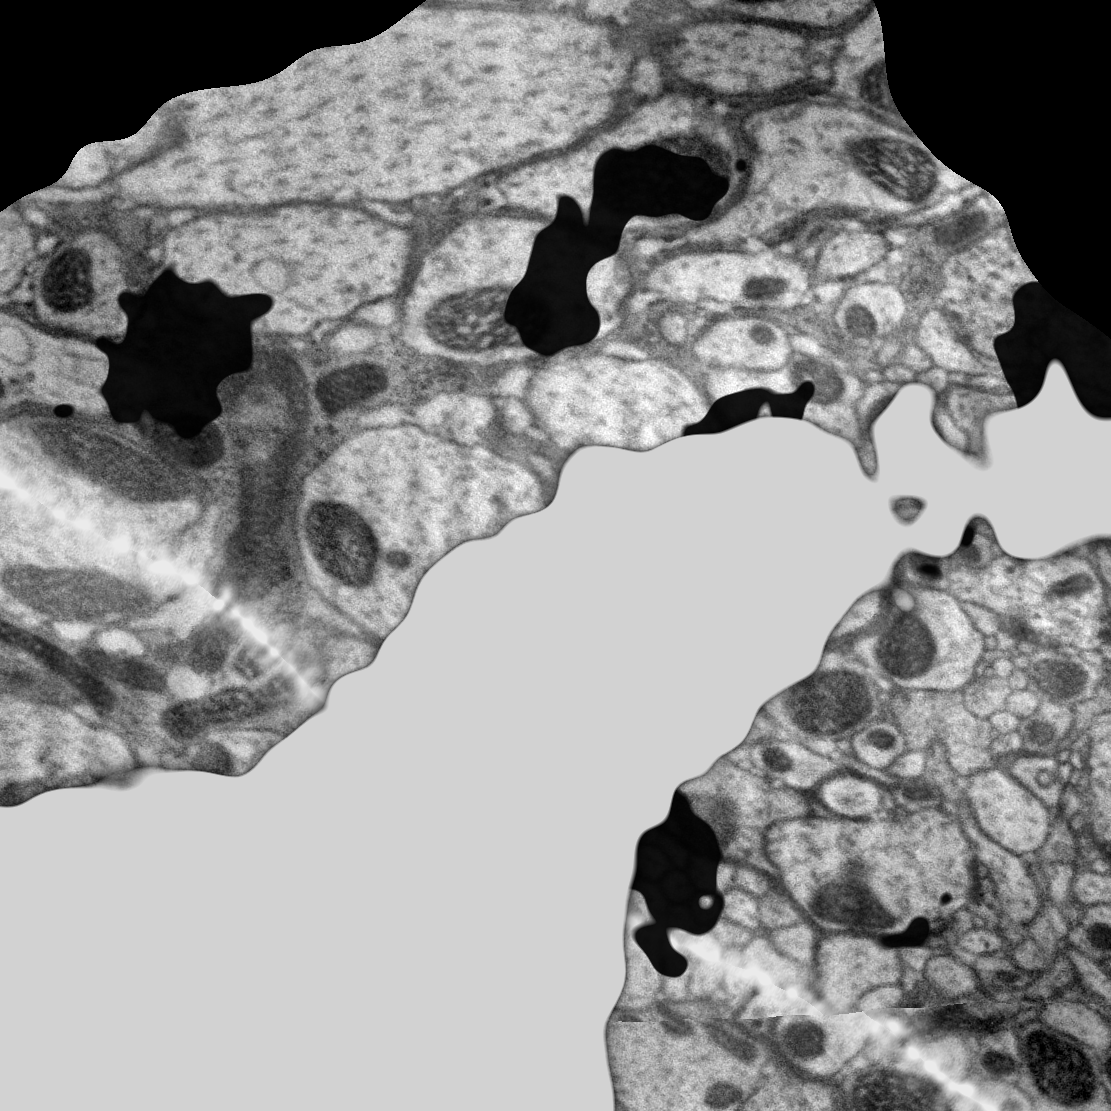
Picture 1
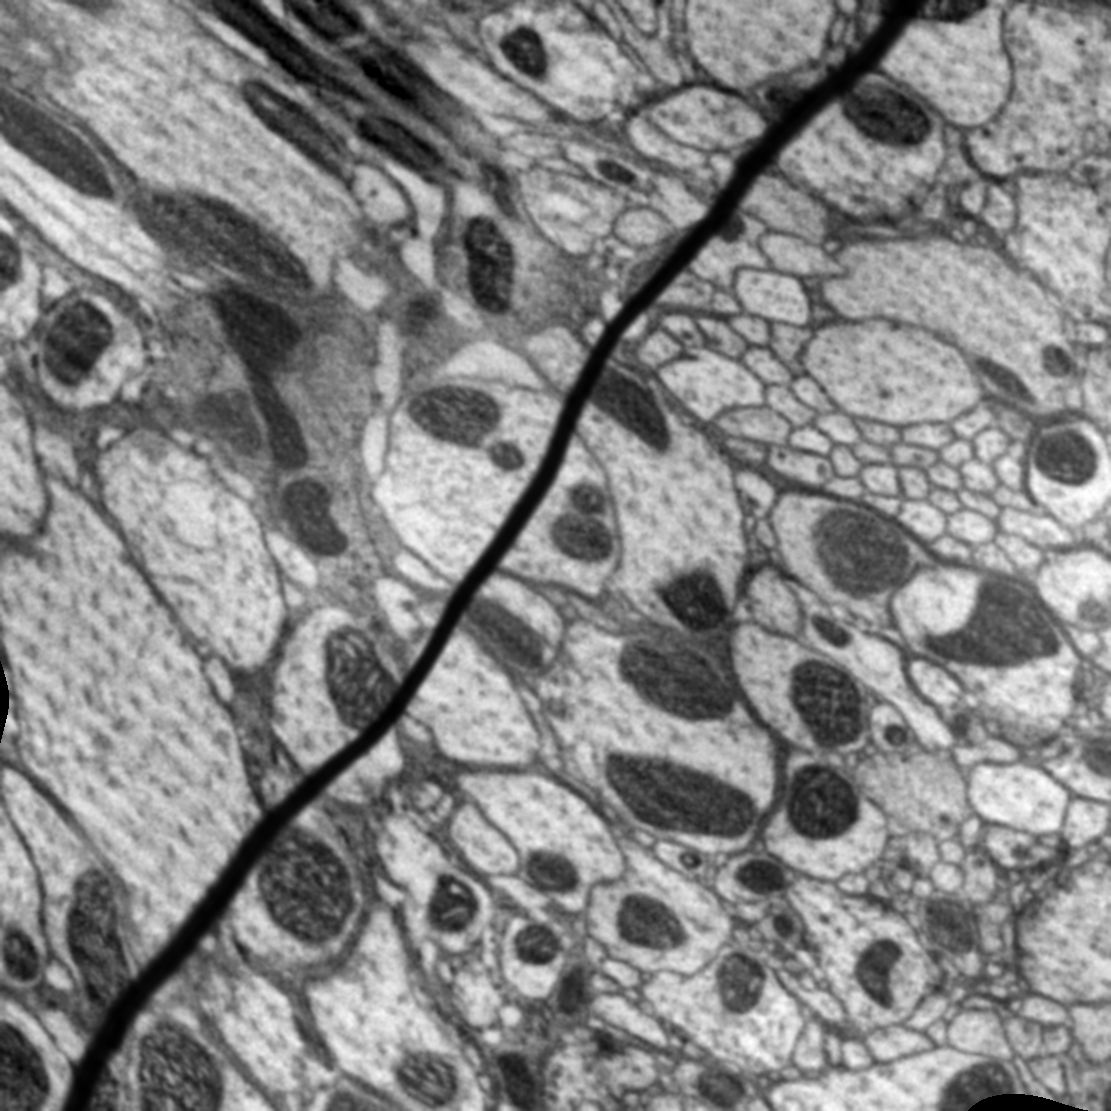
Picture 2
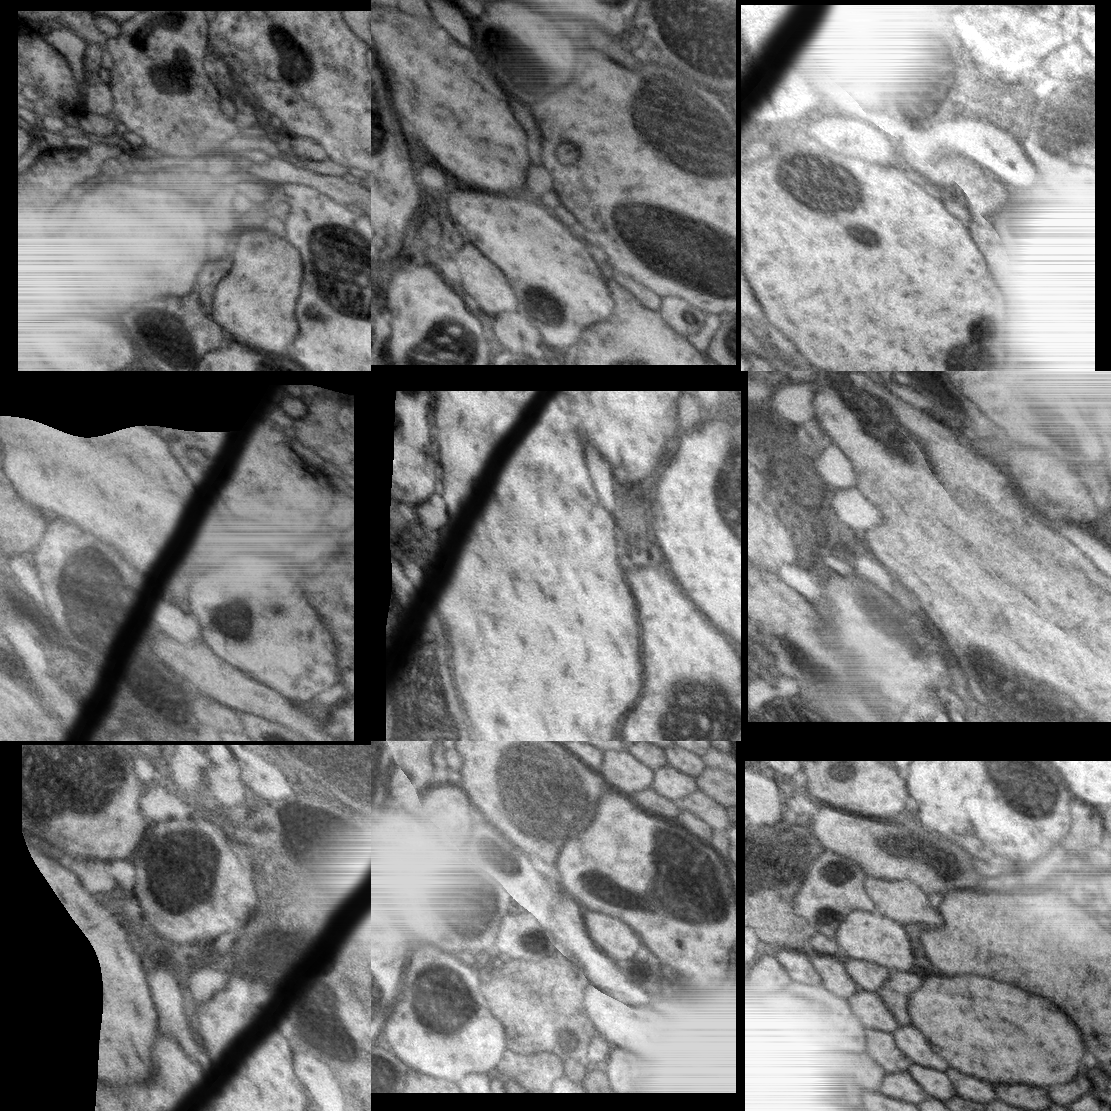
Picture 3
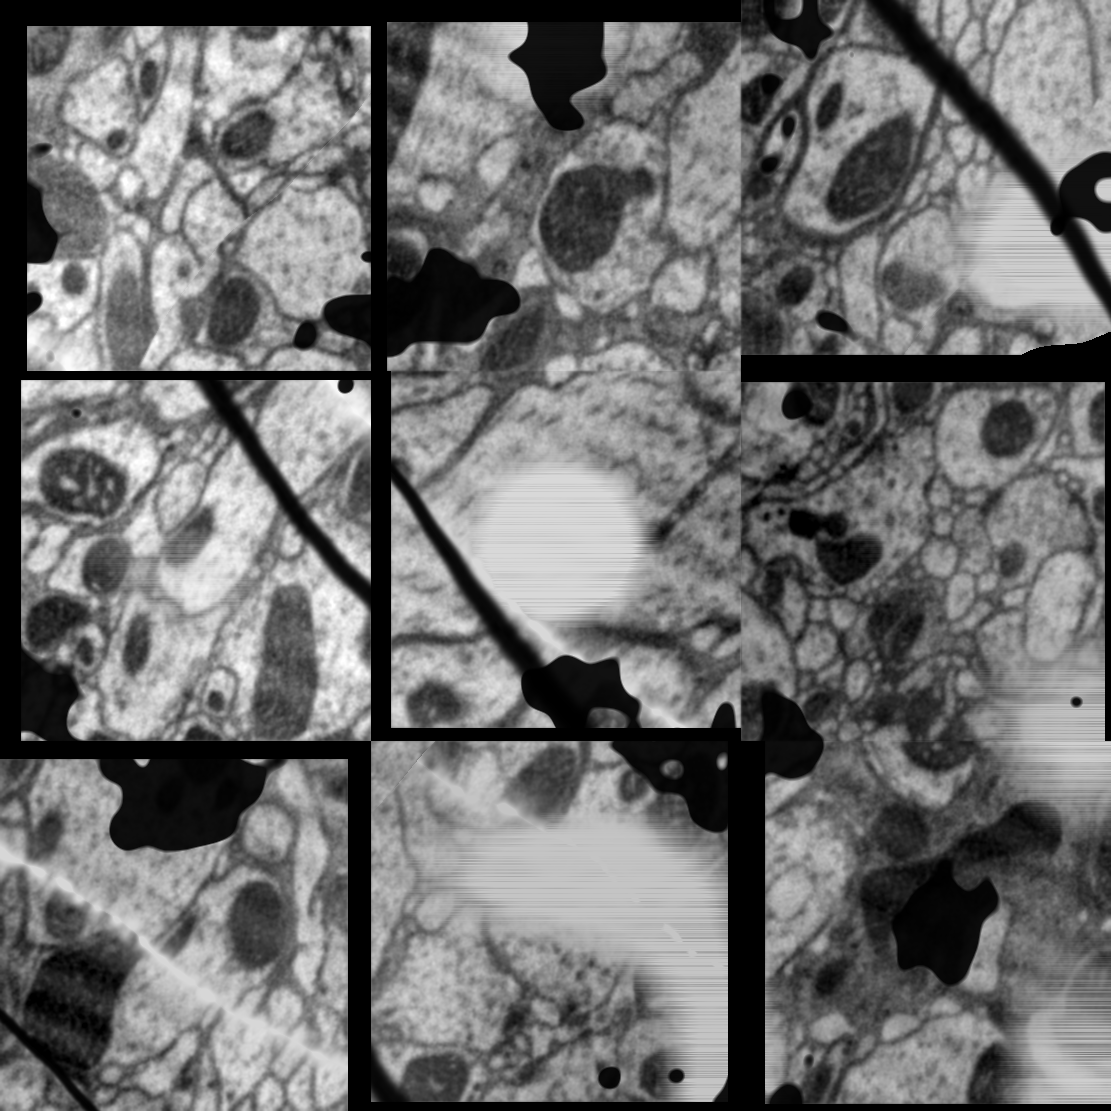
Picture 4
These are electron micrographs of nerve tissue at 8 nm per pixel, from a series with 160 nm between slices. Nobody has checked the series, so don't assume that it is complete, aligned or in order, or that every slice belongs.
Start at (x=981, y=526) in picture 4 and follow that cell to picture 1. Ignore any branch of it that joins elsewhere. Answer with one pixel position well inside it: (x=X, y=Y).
(x=986, y=695)

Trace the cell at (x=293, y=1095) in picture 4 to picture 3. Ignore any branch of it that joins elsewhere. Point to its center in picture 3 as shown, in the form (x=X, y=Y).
(x=867, y=976)

